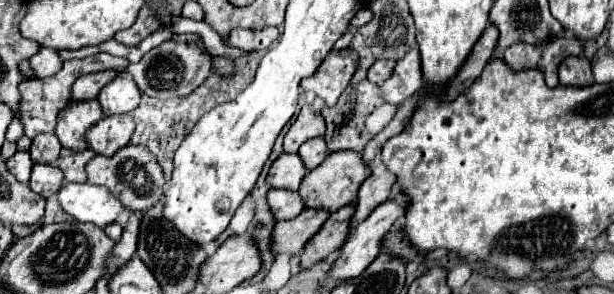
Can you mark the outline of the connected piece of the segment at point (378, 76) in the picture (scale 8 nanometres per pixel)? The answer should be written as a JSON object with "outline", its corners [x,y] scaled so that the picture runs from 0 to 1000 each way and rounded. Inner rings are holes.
{"outline":[[[616,201],[609,221],[599,235],[599,276],[606,282],[622,282],[625,269],[635,262],[635,241],[642,235],[642,201]]]}

